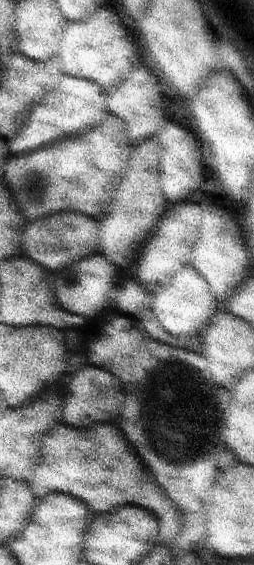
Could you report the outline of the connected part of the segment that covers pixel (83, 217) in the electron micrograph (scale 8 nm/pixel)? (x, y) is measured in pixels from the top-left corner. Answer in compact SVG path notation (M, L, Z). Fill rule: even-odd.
M78 210L62 211L44 219L33 220L30 230L26 232L24 254L51 271L70 262L77 264L82 262L83 258L102 254L102 222L98 222L97 218L90 218L88 214L79 213Z

